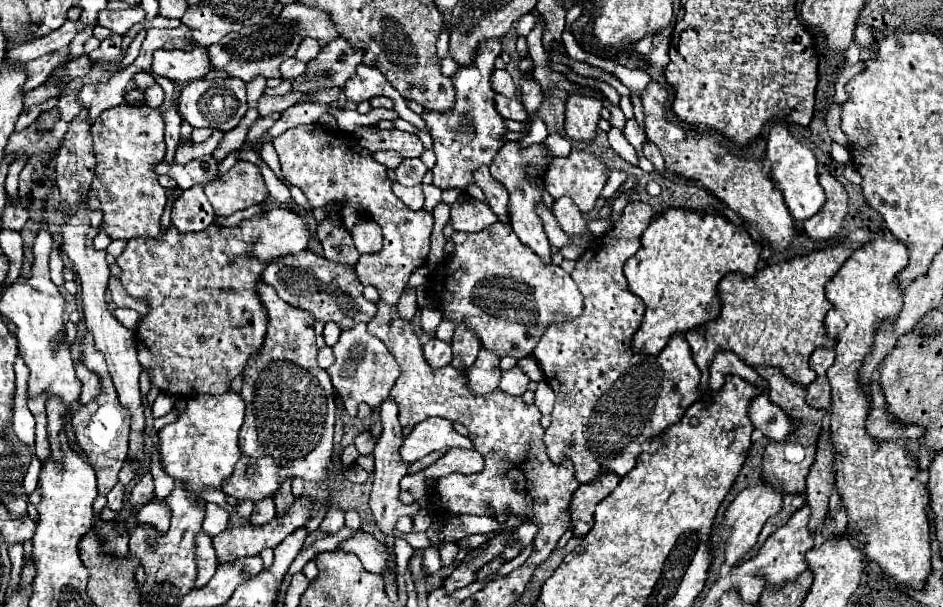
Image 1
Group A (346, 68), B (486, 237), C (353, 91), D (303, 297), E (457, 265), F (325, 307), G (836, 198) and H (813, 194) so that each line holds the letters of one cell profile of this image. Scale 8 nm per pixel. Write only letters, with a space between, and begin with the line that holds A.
A
B E
C
D F
G
H

